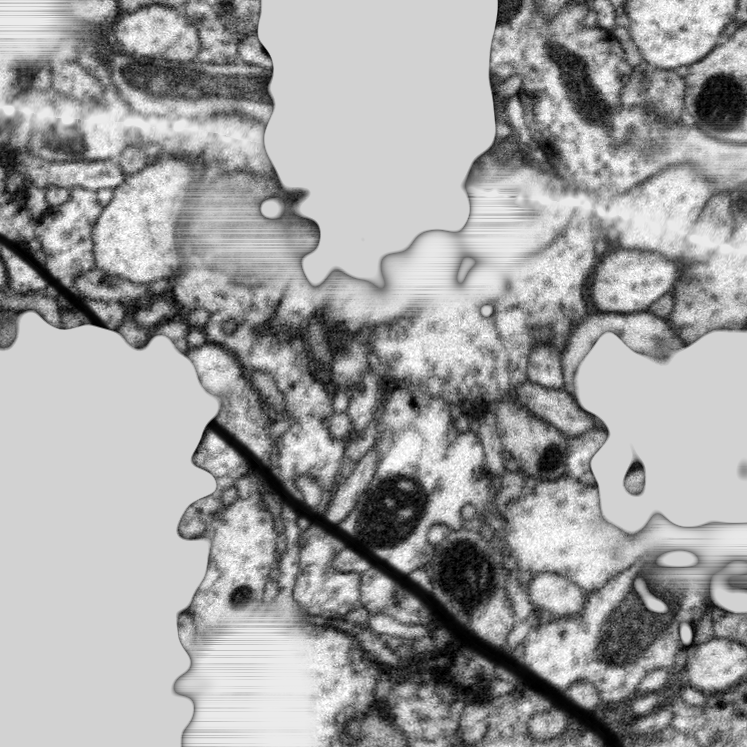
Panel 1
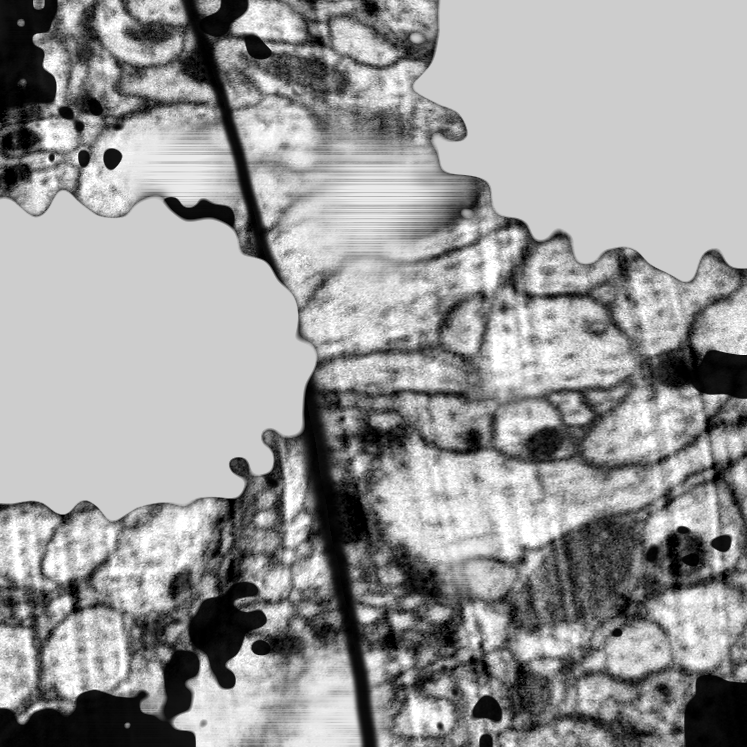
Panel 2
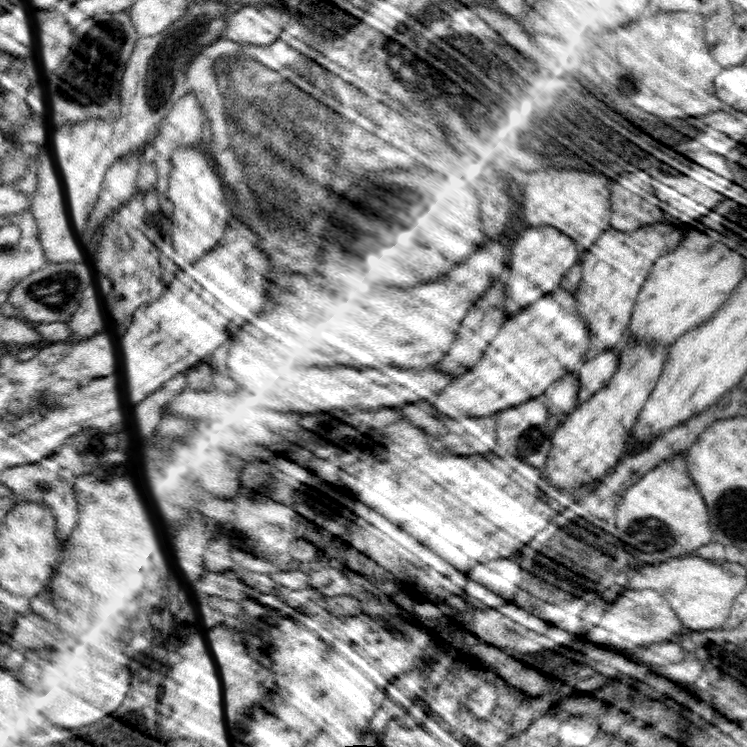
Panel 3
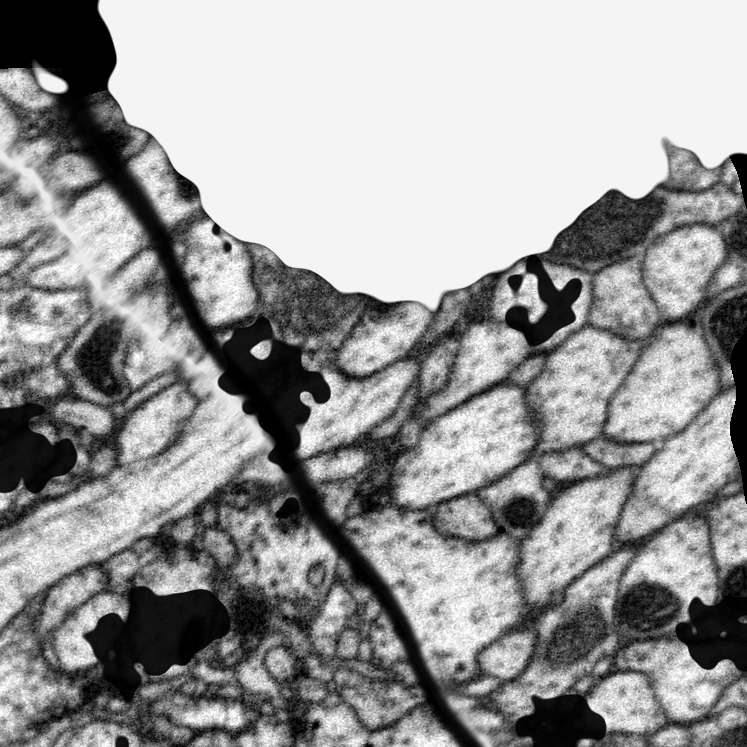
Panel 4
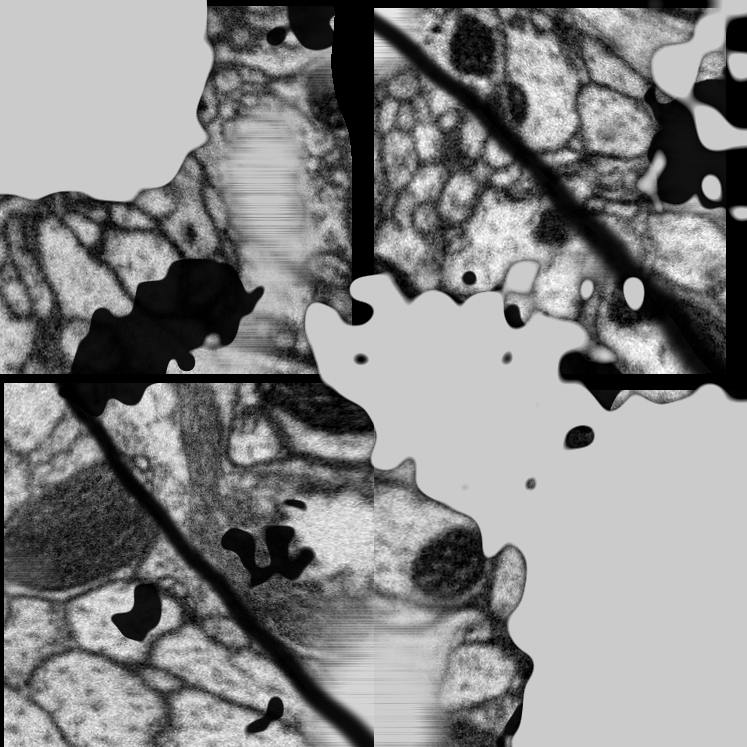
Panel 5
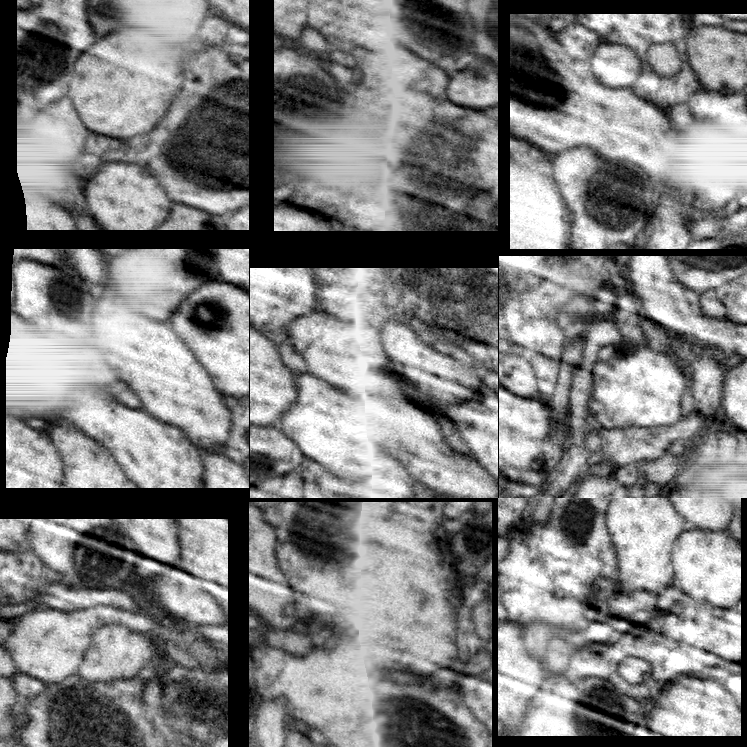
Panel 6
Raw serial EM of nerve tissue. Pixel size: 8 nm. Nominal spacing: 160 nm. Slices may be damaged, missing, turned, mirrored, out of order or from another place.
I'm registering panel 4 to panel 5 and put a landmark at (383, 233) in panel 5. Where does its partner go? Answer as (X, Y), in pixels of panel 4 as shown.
(369, 734)

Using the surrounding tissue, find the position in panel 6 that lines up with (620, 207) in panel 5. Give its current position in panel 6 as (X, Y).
(724, 671)

